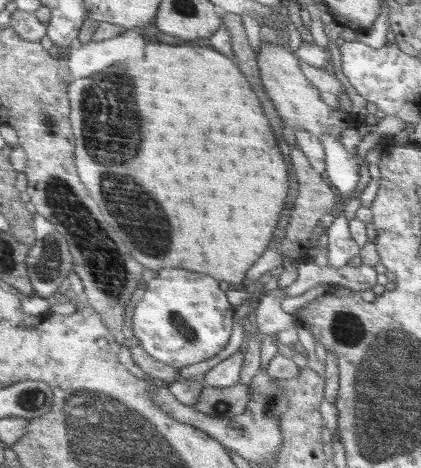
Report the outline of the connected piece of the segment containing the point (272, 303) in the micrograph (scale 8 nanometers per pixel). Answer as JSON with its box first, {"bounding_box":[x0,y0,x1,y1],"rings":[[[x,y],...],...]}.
{"bounding_box":[254,286,297,337],"rings":[[[278,286],[276,290],[265,291],[260,295],[254,311],[258,337],[278,334],[291,329],[297,322],[281,308],[281,302],[287,298],[284,289]]]}

